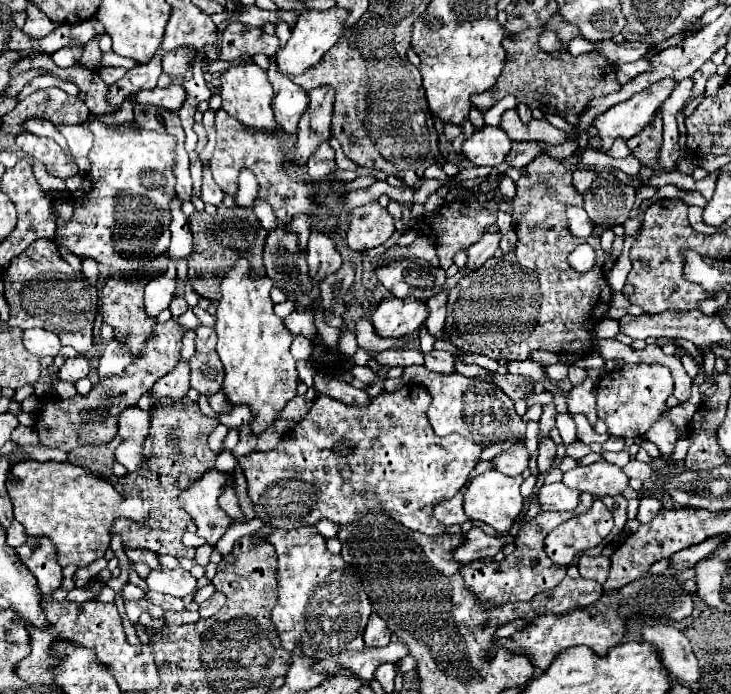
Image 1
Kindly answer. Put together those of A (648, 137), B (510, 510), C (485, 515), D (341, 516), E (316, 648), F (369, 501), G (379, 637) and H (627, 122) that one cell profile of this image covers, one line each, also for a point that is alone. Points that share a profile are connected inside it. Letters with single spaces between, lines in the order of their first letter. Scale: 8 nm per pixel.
A
B C
D F
E
G
H

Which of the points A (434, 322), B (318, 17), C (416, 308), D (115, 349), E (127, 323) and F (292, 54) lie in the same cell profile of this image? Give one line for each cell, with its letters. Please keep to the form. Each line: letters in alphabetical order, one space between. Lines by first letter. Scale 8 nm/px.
A
B F
C
D
E

